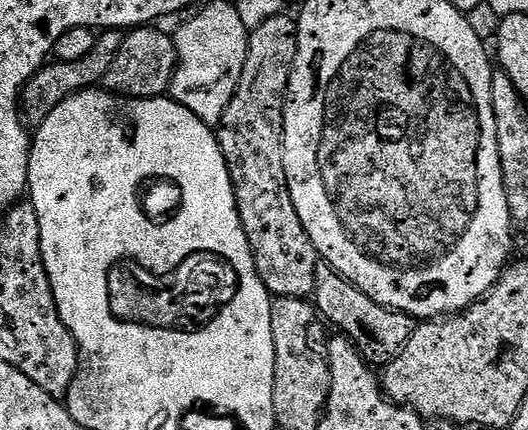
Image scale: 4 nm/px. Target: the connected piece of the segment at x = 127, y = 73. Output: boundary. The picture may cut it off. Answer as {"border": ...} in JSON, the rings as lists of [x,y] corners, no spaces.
{"border":[[[152,25],[134,28],[124,35],[121,47],[112,51],[105,67],[104,89],[123,98],[159,98],[170,93],[173,77],[177,71],[177,43],[172,33],[164,34],[161,30],[153,30]]]}

